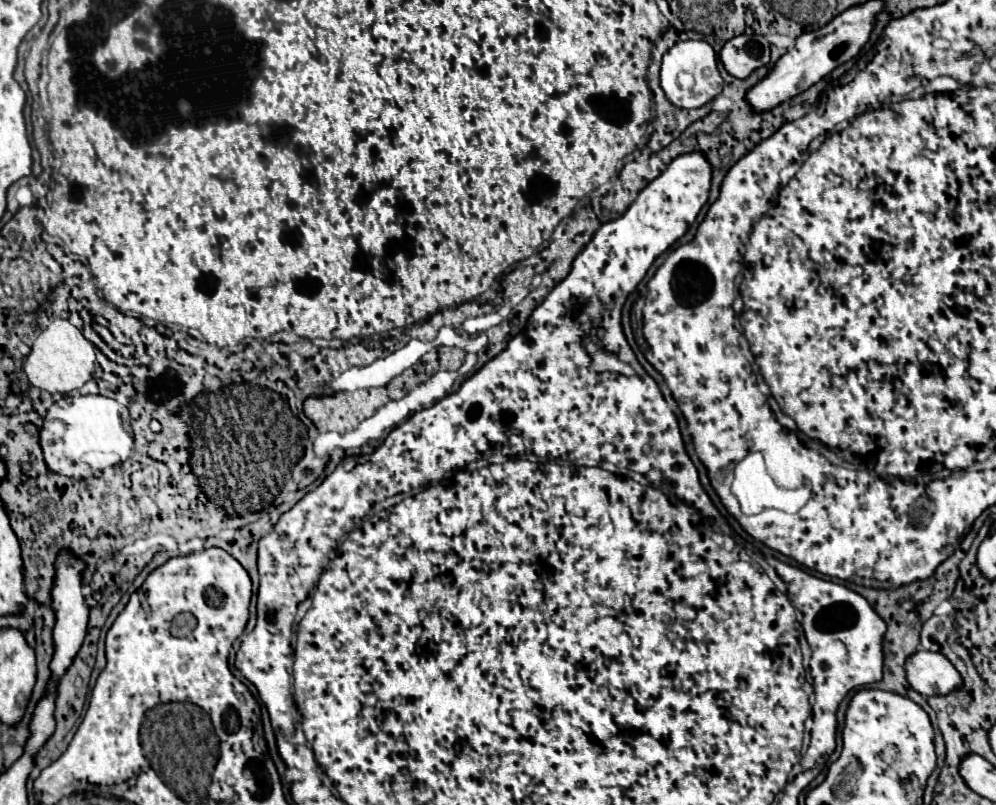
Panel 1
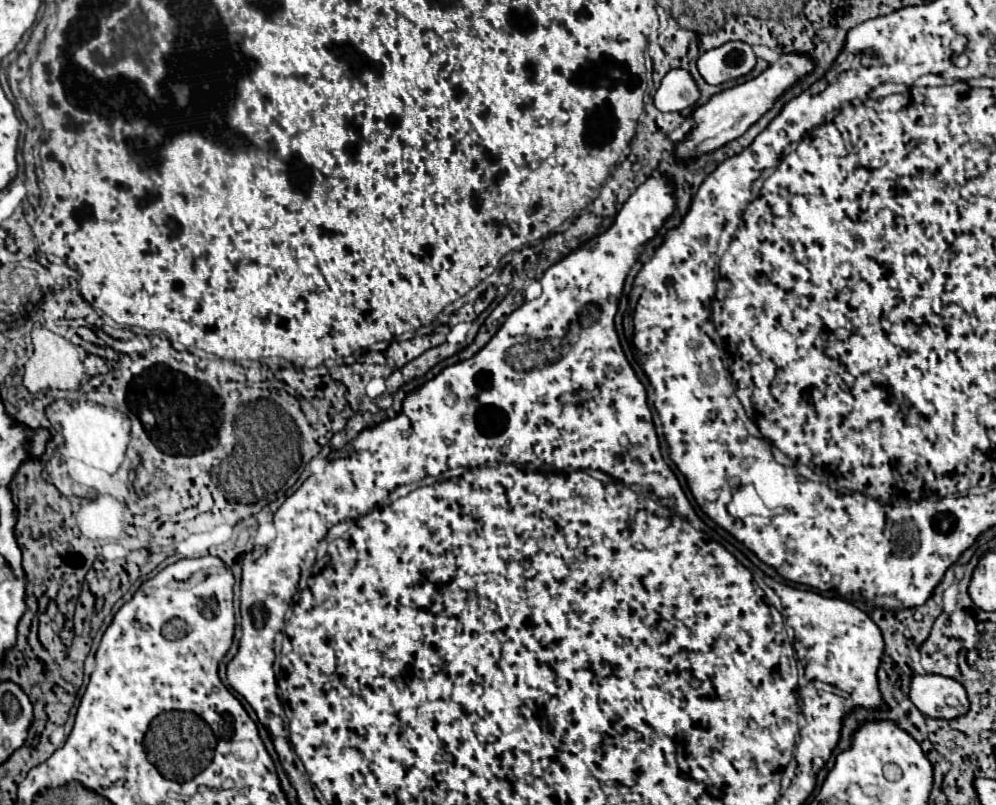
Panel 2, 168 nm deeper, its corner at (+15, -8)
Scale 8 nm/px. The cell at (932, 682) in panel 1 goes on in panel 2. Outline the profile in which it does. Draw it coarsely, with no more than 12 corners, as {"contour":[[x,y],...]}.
{"contour":[[913,674],[909,700],[931,718],[967,712],[967,692],[939,674]]}

